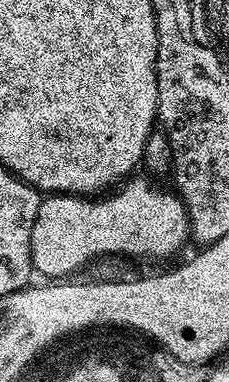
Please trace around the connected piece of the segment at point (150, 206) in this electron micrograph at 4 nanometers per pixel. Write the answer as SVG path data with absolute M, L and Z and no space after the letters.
M129 177L103 196L50 194L41 197L38 216L34 216L34 228L30 232L33 271L37 275L45 274L48 280L64 280L75 275L72 273L82 269L87 262L104 258L107 254L121 254L124 258L168 258L178 253L184 241L190 238L188 210L184 201L171 189L168 191L155 186L151 177L136 177Z

